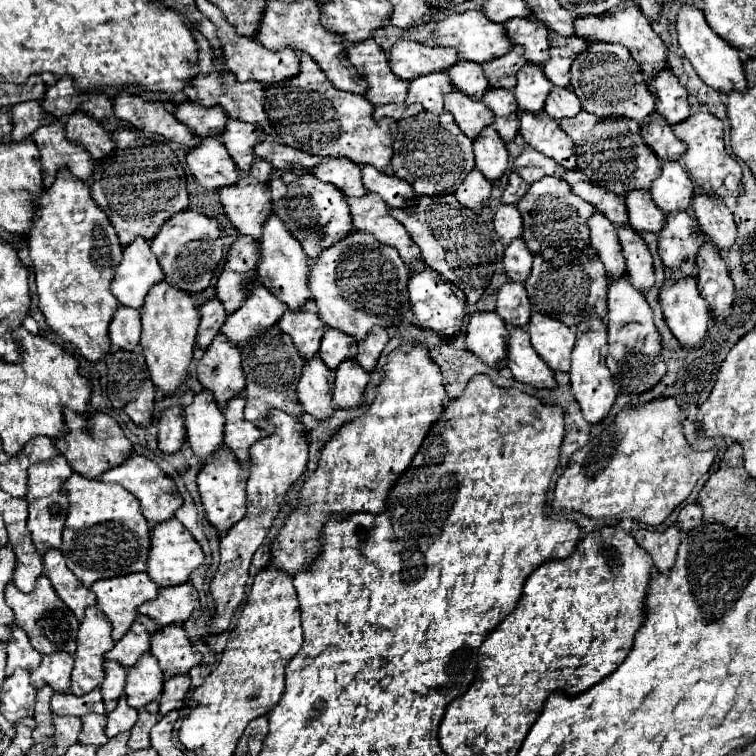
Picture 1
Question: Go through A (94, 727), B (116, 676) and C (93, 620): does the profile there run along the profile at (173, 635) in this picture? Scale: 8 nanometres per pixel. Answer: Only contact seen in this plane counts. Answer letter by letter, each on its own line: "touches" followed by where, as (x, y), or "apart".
A: apart
B: apart
C: apart

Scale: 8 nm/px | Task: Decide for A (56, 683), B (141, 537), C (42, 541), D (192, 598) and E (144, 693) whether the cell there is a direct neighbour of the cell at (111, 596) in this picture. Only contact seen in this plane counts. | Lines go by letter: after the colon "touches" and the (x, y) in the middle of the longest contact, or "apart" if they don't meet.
A: apart
B: touches (117, 576)
C: apart
D: touches (147, 600)
E: apart

